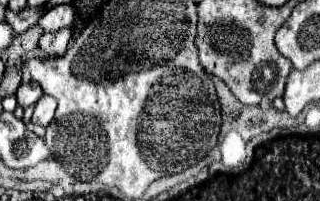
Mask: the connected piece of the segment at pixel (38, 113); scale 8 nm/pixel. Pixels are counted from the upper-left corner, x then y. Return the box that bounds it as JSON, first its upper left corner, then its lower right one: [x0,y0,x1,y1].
[32,95,56,127]

